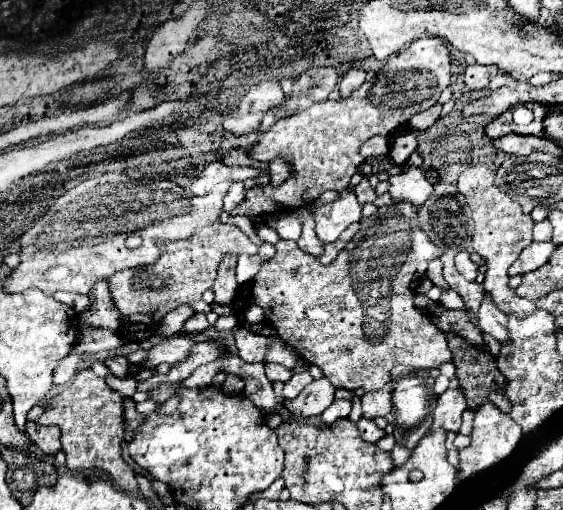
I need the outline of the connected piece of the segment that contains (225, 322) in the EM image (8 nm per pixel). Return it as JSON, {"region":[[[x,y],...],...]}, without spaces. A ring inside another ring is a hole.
{"region":[[[231,311],[227,317],[219,317],[219,321],[215,323],[215,327],[217,327],[217,331],[231,331],[237,323],[239,323],[239,319],[237,319],[237,315]]]}

